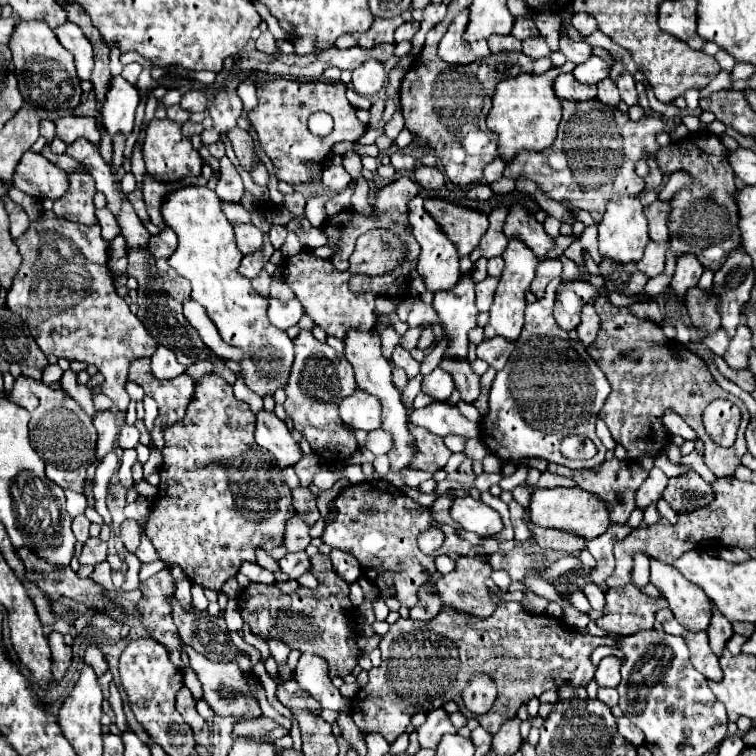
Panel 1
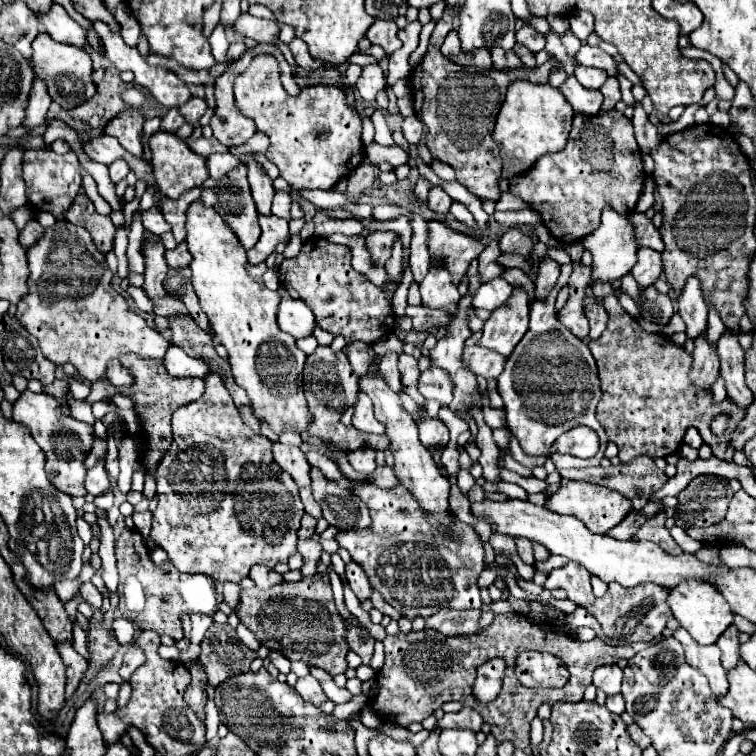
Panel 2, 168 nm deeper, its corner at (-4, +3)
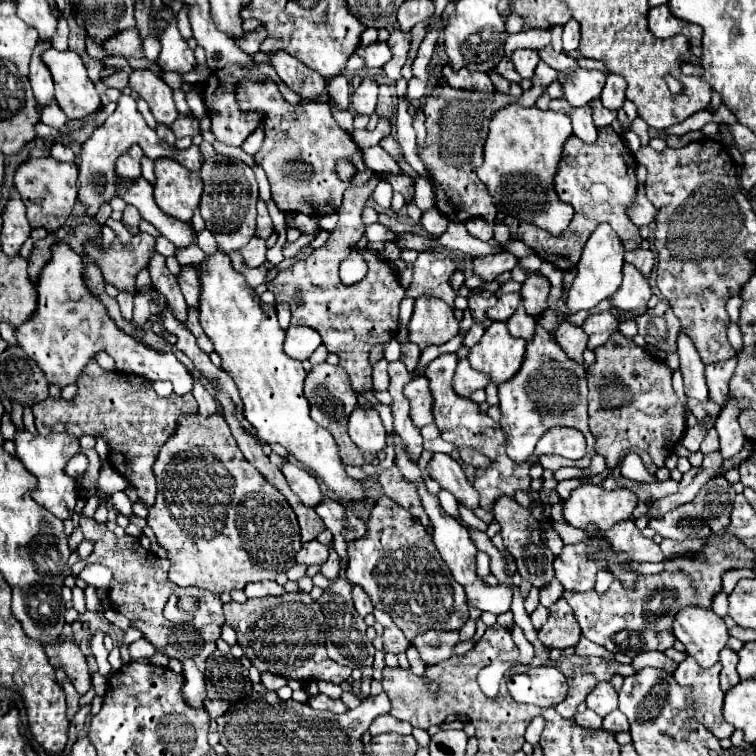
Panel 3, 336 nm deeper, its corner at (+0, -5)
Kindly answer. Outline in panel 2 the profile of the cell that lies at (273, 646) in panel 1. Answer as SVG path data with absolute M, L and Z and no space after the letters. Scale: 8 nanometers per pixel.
M269 652L269 660L271 660L271 664L273 664L281 674L289 674L291 662L289 662L281 652Z

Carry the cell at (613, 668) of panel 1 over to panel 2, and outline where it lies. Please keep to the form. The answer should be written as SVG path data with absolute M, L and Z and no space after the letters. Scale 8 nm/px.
M617 664L601 666L593 674L593 686L603 690L607 696L619 694L621 692L621 678L623 678L623 670Z

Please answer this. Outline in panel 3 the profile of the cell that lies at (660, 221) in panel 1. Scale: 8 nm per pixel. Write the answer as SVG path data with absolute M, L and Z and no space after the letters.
M637 248L637 250L631 250L625 254L625 262L635 264L645 276L649 276L655 266L655 252L645 250L645 248Z

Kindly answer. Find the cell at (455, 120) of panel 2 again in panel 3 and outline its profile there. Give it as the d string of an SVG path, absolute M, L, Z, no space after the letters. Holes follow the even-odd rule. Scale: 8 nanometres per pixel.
M543 60L535 68L537 76L533 76L533 94L527 96L509 96L501 92L475 92L475 90L459 90L451 88L447 80L437 76L437 84L427 96L423 104L425 112L425 128L427 140L425 148L419 150L419 158L423 160L425 168L429 170L431 180L435 182L435 196L439 210L449 216L449 220L465 222L467 218L481 216L489 222L497 216L497 206L487 190L487 186L477 178L477 168L483 164L483 146L489 132L491 116L511 102L519 102L523 106L533 106L537 98L547 90L547 86L557 78L557 72L547 66ZM453 96L453 98L451 98Z

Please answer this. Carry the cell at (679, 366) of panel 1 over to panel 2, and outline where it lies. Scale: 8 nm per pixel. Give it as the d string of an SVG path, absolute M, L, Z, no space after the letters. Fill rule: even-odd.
M613 294L605 298L603 306L609 312L609 324L607 324L607 330L603 332L603 336L599 336L597 340L589 342L589 350L591 350L593 358L597 360L601 392L603 392L603 398L597 404L597 420L605 428L609 440L617 444L619 460L621 462L631 462L635 456L641 456L641 454L647 454L651 458L665 458L665 456L673 454L675 450L679 450L679 446L683 442L683 436L685 436L687 428L691 428L691 426L699 430L703 442L713 448L713 454L717 458L731 460L735 450L729 448L729 444L727 444L729 442L729 434L735 430L737 422L745 416L745 410L737 408L729 400L723 400L721 404L713 404L711 392L695 388L693 384L689 384L689 370L691 370L693 356L687 354L681 346L675 346L663 334L645 332L637 324L637 320L631 318L623 310L623 306L619 304L619 300ZM719 412L729 416L729 426L727 426L727 432L723 436L715 436L711 432L711 420L715 416L719 416Z

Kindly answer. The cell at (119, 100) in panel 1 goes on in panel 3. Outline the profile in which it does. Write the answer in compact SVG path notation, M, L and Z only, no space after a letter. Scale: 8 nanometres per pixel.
M133 144L123 156L117 160L117 174L123 178L137 178L141 174L139 162L143 158L143 150L139 144Z

